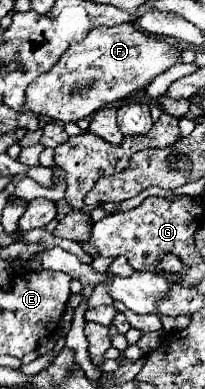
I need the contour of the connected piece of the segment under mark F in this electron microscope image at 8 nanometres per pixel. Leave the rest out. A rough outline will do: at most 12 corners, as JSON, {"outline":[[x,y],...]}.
{"outline":[[137,23],[95,27],[27,87],[79,121],[145,89],[181,51]]}

